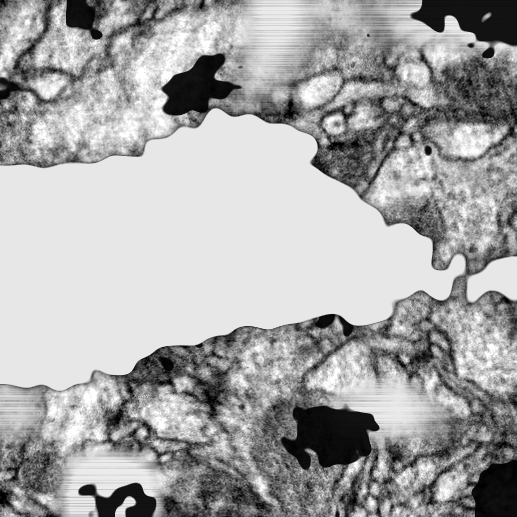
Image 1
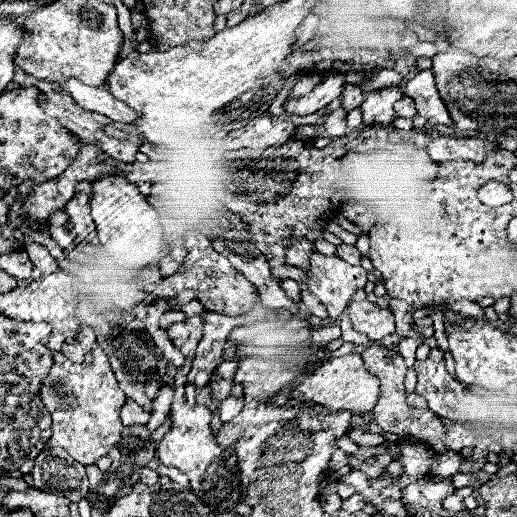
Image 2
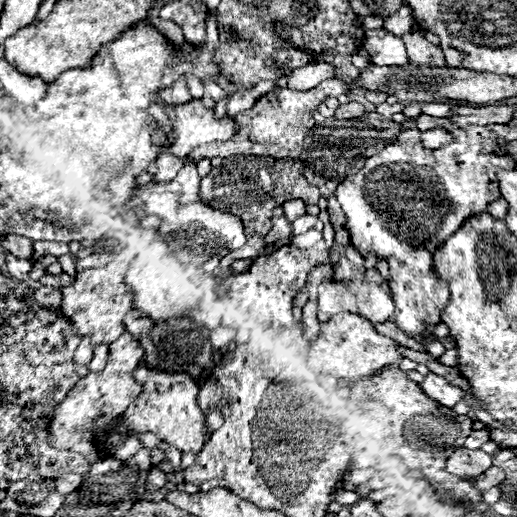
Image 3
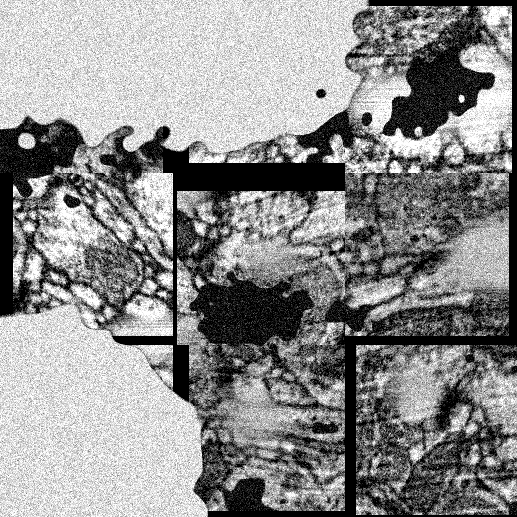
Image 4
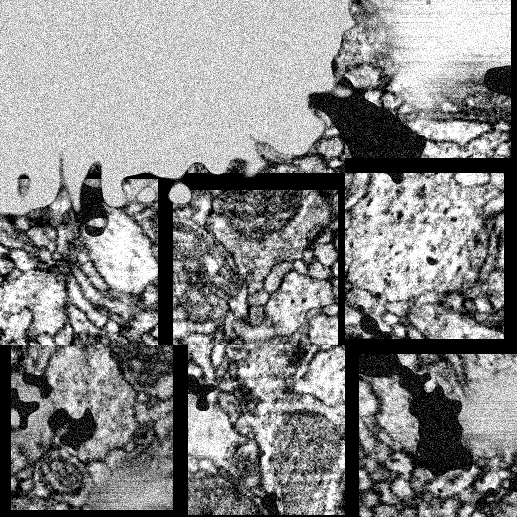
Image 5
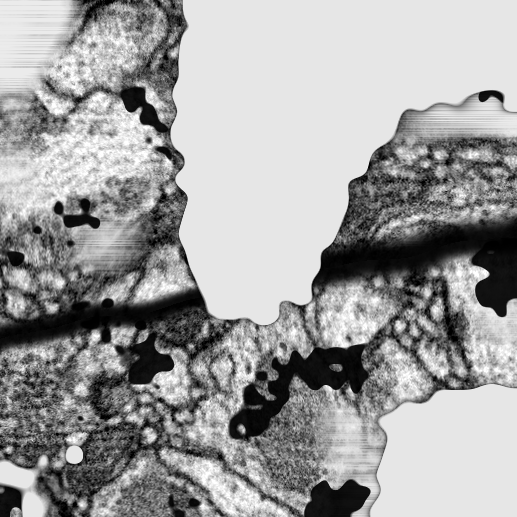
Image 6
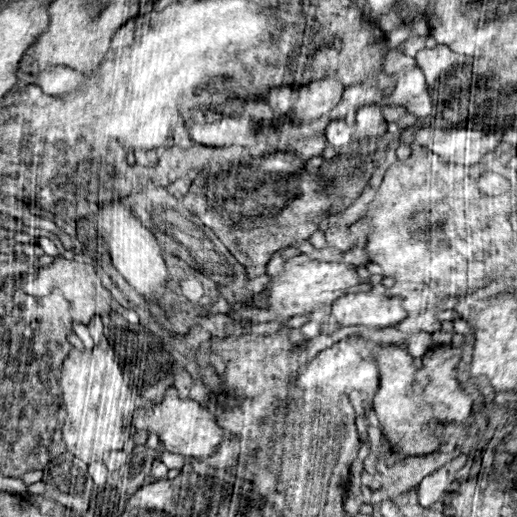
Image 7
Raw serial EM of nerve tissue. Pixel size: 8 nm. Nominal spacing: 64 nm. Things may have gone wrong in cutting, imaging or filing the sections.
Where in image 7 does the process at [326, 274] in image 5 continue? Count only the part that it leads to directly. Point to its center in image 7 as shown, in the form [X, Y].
[329, 255]

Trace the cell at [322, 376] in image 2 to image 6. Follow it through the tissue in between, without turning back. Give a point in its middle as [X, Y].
[348, 312]

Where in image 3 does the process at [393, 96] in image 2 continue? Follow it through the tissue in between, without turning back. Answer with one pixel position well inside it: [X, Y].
[349, 111]

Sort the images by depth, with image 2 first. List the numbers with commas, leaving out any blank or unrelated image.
2, 5, 7, 1, 4, 3, 6

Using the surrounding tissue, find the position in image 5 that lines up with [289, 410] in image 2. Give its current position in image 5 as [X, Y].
[294, 409]

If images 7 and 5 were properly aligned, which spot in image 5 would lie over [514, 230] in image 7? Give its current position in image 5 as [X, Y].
[478, 222]

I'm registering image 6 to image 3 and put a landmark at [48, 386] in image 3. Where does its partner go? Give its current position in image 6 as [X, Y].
[47, 356]

